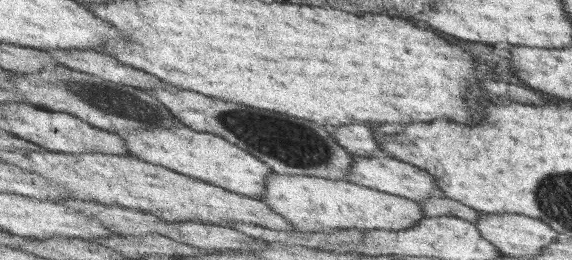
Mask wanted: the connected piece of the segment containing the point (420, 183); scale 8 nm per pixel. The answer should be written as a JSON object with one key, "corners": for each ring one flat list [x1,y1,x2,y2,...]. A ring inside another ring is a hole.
{"corners":[[384,154,374,156,373,158,356,157,353,166,351,166,349,176,344,180,375,189,375,191,403,196,416,202,425,201,436,195,444,196,444,194,441,194,441,189,435,183,435,179,433,179,431,173,419,169,419,166,411,165,411,163,405,161,399,161,399,159,389,158]]}

